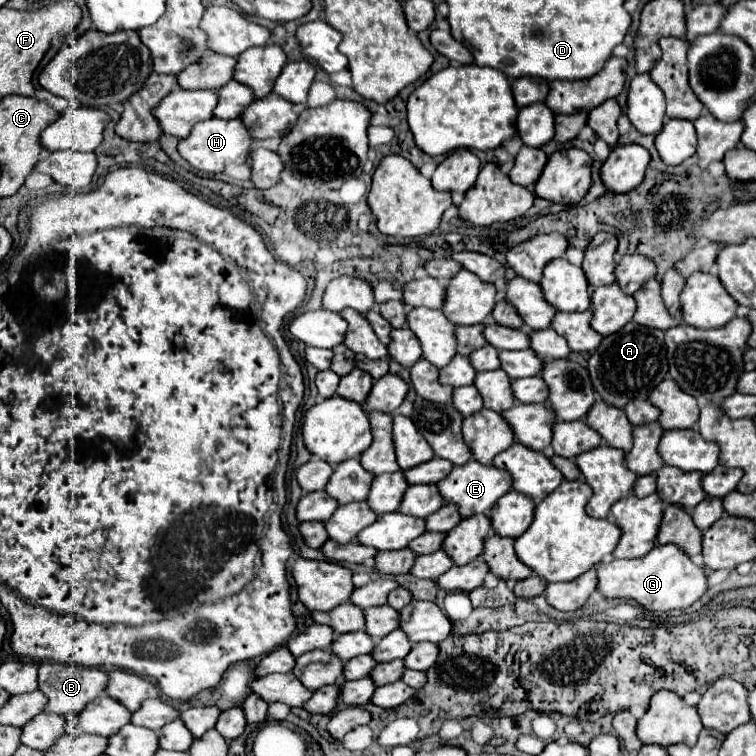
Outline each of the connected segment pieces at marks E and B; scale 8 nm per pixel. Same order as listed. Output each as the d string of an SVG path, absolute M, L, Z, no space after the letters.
M475 459L469 463L455 467L443 481L439 481L439 491L447 503L457 503L461 517L471 517L477 513L489 513L501 495L511 489L511 475L507 471L499 471L495 465L479 465Z
M43 663L39 667L39 691L43 691L49 699L47 711L51 713L77 713L87 707L93 699L105 695L109 683L109 675L103 669L89 669L79 665L67 665L67 663Z

